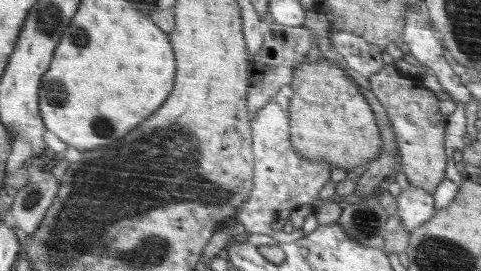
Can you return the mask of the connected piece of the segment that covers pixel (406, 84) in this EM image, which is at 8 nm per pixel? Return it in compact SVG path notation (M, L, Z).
M384 63L368 81L370 90L386 110L395 133L400 156L398 169L413 187L433 194L439 186L443 186L447 166L451 166L451 158L447 158L447 126L451 126L451 122L447 122L448 116L441 112L443 98L431 90L431 79L403 74L403 69L394 64Z

